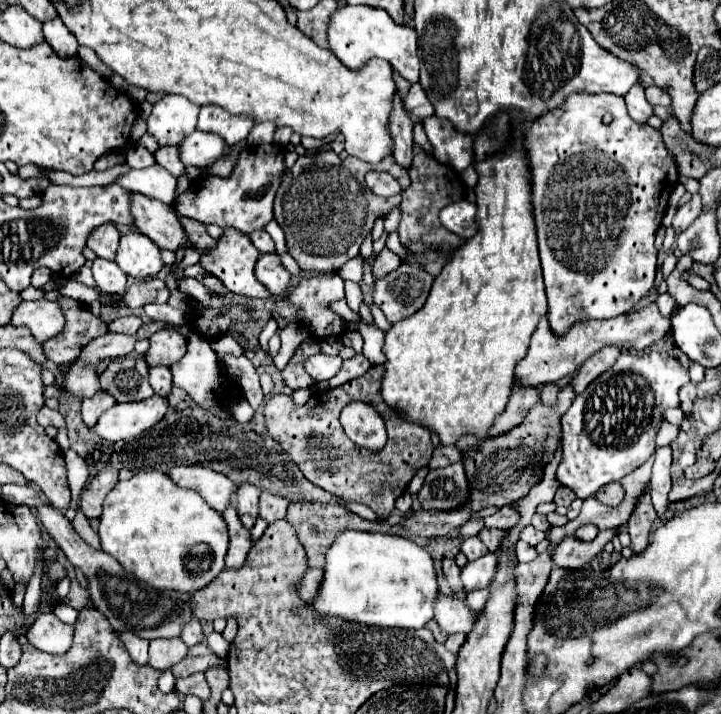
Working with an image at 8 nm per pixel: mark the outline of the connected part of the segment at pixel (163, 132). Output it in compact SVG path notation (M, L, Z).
M165 95L147 117L147 133L157 139L159 147L177 145L185 133L195 131L197 113L199 105L193 105L187 97Z

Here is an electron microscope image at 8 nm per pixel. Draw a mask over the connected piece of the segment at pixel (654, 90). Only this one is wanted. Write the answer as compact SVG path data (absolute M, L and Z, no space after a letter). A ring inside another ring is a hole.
M645 87L645 97L651 105L663 105L663 107L669 107L671 105L671 97L669 93L665 93L665 89L659 89L659 87Z

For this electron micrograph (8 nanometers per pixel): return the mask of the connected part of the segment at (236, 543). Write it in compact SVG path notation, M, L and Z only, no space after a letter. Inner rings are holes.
M233 503L227 505L227 509L225 509L225 513L221 513L221 517L225 519L227 529L229 529L229 551L225 557L225 565L227 567L241 567L249 549L251 549L249 529L245 529L245 525L241 525L239 513Z

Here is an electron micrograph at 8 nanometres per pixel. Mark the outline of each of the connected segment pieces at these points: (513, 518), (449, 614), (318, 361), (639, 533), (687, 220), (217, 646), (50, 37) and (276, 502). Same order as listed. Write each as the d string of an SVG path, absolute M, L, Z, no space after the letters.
M505 505L505 507L501 507L495 515L491 515L491 517L483 517L483 521L485 521L485 527L489 527L489 529L491 529L491 527L511 529L511 527L515 527L515 525L517 525L519 517L515 515L513 507Z
M437 593L435 603L435 621L439 623L443 633L469 633L469 627L473 627L473 621L477 619L477 611L471 611L465 601L459 601L451 595Z
M313 355L305 361L305 369L307 373L315 379L315 381L325 381L325 379L331 379L339 367L341 367L341 357L339 355Z
M647 485L647 489L643 491L643 495L639 497L633 515L627 523L627 531L631 535L631 549L633 553L639 553L641 549L645 549L645 545L649 545L649 531L653 521L657 519L657 513L651 505L651 489Z
M693 195L693 199L685 205L681 205L675 213L675 219L673 219L673 229L675 233L681 233L685 231L703 211L703 205L701 205L701 197L699 195Z
M211 633L209 637L207 637L207 647L215 653L215 655L219 655L219 657L227 657L227 649L229 649L229 643L227 643L227 639L221 635L221 633Z
M51 19L43 23L43 33L45 33L45 41L51 45L51 49L63 57L63 59L71 59L77 57L77 41L73 37L73 33L69 33L69 29L65 29L61 19Z
M263 491L261 499L259 499L259 517L263 517L267 523L273 523L277 519L285 519L287 503L289 503L287 499Z

